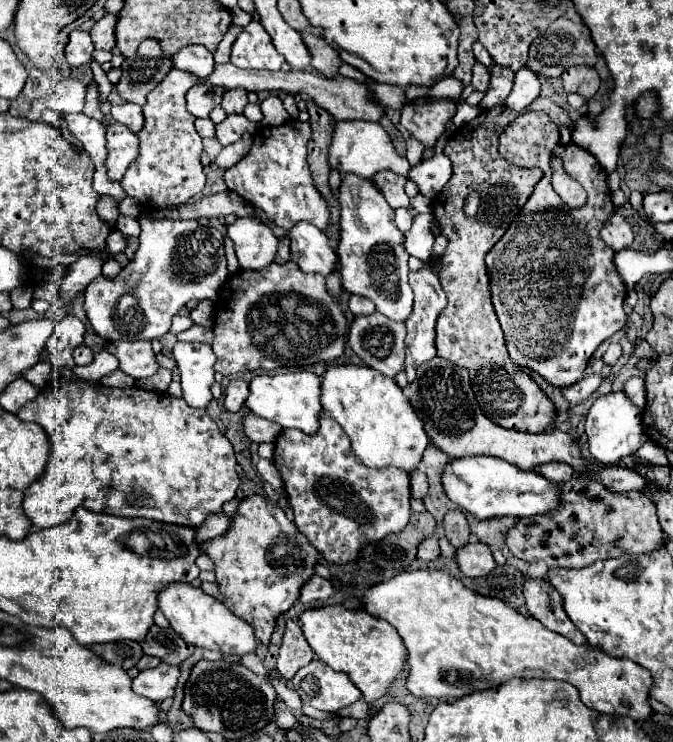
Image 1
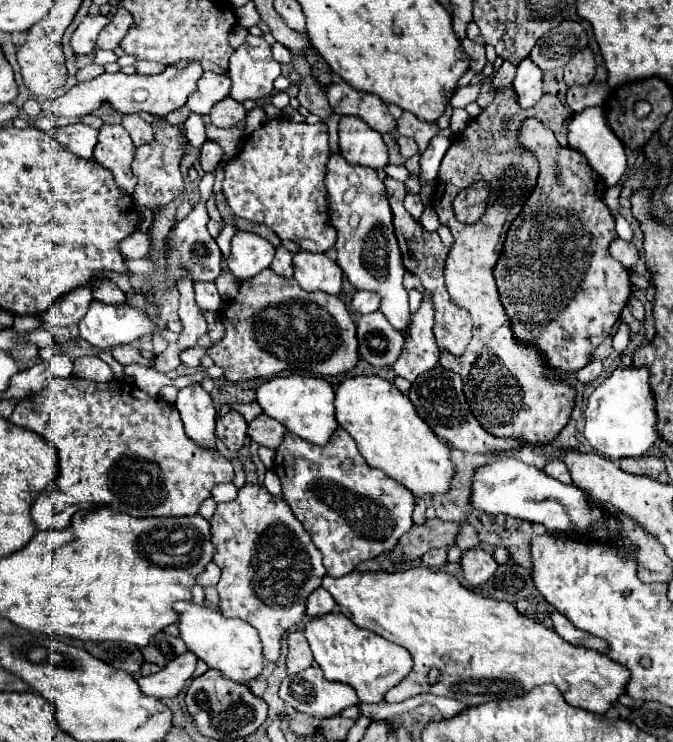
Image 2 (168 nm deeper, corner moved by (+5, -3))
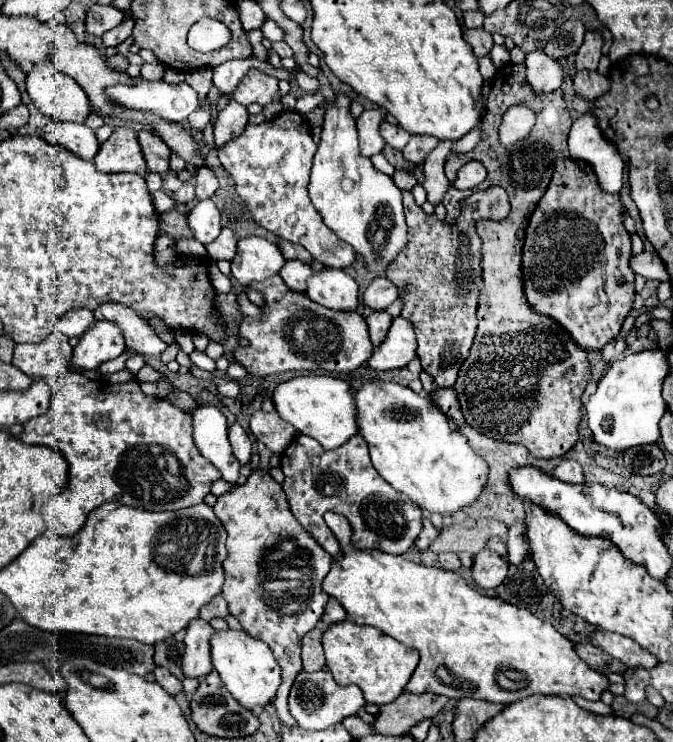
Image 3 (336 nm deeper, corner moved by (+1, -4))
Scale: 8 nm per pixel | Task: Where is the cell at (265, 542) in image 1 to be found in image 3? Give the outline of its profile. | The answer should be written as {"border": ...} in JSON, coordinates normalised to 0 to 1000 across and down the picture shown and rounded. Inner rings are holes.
{"border":[[[374,633],[363,655],[351,655],[324,668],[318,690],[339,717],[339,752],[333,757],[336,784],[330,803],[339,811],[342,827],[354,833],[374,860],[398,868],[419,898],[419,925],[413,927],[407,951],[419,976],[437,978],[437,968],[425,960],[425,941],[437,914],[449,903],[449,857],[470,846],[487,811],[478,782],[493,763],[493,749],[431,693],[419,655],[398,633]]]}

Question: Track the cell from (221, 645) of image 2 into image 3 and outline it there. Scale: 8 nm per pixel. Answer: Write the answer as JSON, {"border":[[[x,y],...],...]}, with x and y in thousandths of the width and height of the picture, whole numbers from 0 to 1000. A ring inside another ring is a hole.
{"border":[[[324,849],[315,865],[315,895],[324,903],[339,933],[368,957],[392,954],[404,949],[419,919],[419,903],[410,887],[401,881],[392,865],[371,860],[366,852],[354,849]]]}

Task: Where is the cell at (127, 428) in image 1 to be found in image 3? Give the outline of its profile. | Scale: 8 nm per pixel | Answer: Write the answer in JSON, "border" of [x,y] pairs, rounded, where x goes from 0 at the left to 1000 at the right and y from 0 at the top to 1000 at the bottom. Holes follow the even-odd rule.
{"border":[[[80,447],[74,450],[74,456],[68,456],[68,461],[59,461],[59,464],[24,464],[21,469],[21,485],[18,491],[24,496],[30,496],[36,504],[42,504],[45,509],[65,509],[74,520],[74,526],[83,526],[74,536],[74,550],[68,558],[56,561],[56,563],[48,563],[45,569],[36,571],[36,582],[30,588],[30,593],[36,598],[53,598],[53,601],[74,601],[80,606],[86,606],[98,620],[101,620],[101,658],[86,666],[83,671],[74,674],[74,679],[68,679],[62,685],[65,690],[65,701],[71,706],[71,714],[86,720],[86,722],[110,722],[113,717],[122,714],[125,704],[128,704],[128,695],[134,693],[134,687],[152,682],[155,677],[181,677],[187,682],[199,682],[199,685],[211,685],[211,687],[223,687],[223,690],[247,690],[247,687],[267,687],[267,685],[279,685],[279,682],[291,682],[303,674],[303,668],[312,663],[312,652],[318,647],[324,647],[324,633],[318,633],[318,628],[312,625],[312,620],[306,620],[297,606],[291,604],[288,598],[288,590],[285,590],[285,561],[282,555],[273,555],[267,553],[262,544],[256,544],[253,539],[244,539],[244,536],[226,536],[226,534],[217,534],[205,515],[187,515],[187,518],[163,518],[163,515],[137,515],[131,512],[125,504],[107,504],[101,499],[101,485],[107,482],[107,466],[101,464],[101,453],[95,453],[92,447]]]}

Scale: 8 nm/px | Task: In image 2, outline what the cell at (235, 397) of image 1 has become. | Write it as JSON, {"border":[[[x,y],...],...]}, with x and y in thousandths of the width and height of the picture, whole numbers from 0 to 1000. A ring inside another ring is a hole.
{"border":[[[342,551],[333,562],[327,562],[321,567],[321,586],[345,611],[351,611],[363,600],[366,575],[368,573],[366,573],[360,557],[354,557],[351,551]]]}

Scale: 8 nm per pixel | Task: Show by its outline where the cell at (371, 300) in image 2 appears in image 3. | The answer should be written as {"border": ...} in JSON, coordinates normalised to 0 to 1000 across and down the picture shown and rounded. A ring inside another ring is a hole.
{"border":[[[562,372],[541,394],[541,410],[553,418],[571,418],[577,415],[591,399],[591,388],[577,377],[577,372]]]}

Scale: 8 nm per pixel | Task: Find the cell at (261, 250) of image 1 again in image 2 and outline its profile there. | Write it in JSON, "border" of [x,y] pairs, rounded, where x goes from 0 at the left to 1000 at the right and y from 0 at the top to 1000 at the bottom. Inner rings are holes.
{"border":[[[354,311],[342,327],[342,346],[336,349],[339,363],[351,376],[363,379],[386,365],[398,363],[407,349],[407,333],[395,322],[371,311]]]}

